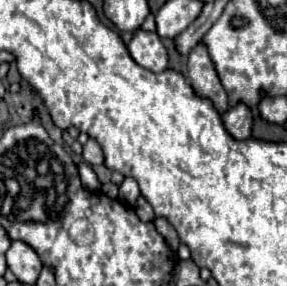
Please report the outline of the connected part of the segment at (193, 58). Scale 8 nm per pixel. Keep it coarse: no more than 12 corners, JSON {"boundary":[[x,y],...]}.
{"boundary":[[201,43],[189,53],[189,81],[219,113],[227,93]]}

